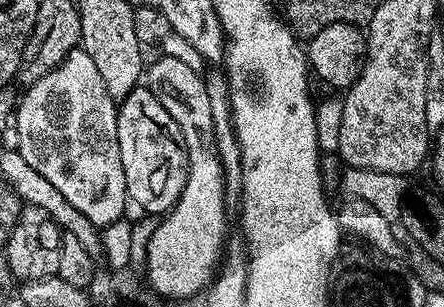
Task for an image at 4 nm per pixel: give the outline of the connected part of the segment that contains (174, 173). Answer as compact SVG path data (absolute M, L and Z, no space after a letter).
M138 87L117 106L117 134L128 200L149 213L168 214L179 199L189 174L189 154L175 119L167 115L167 107L155 99L149 88Z

